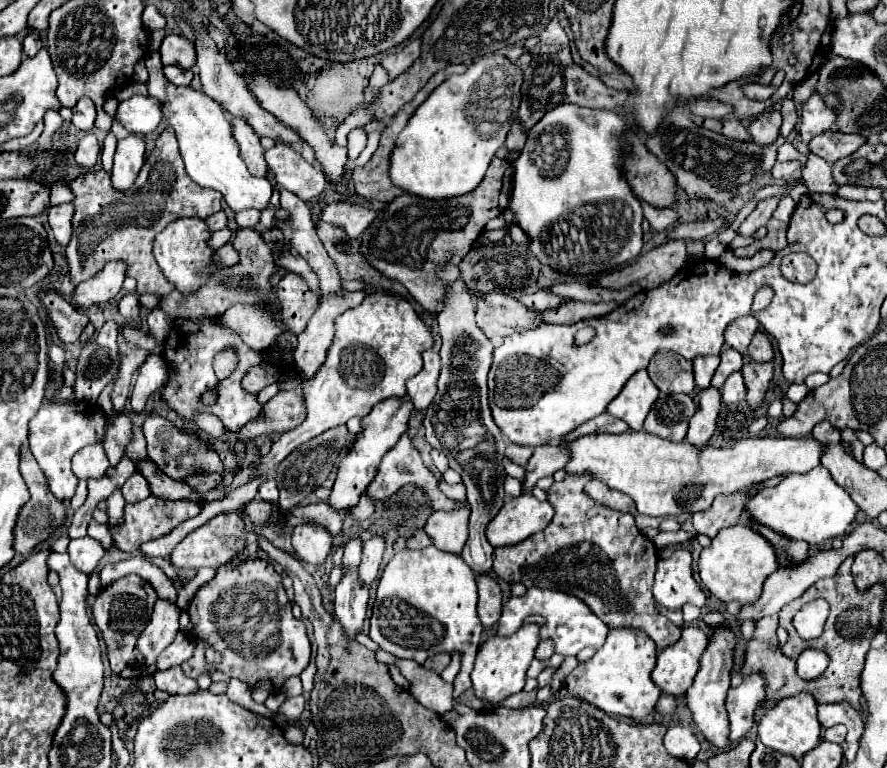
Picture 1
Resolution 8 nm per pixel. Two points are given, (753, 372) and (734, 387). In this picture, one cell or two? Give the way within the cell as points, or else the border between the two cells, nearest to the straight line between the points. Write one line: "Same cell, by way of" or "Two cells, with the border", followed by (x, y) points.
Two cells, with the border (741, 371), (747, 387), (747, 395), (745, 400)

